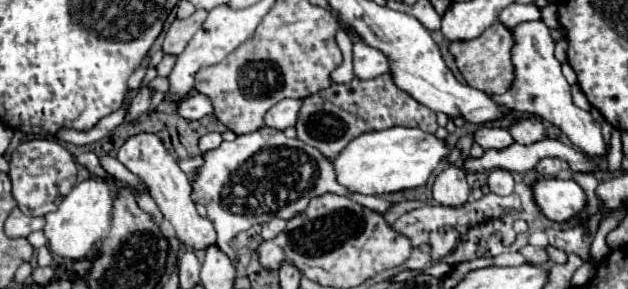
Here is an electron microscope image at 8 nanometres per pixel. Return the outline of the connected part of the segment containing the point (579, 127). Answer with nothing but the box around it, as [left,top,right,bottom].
[491,21,609,159]

